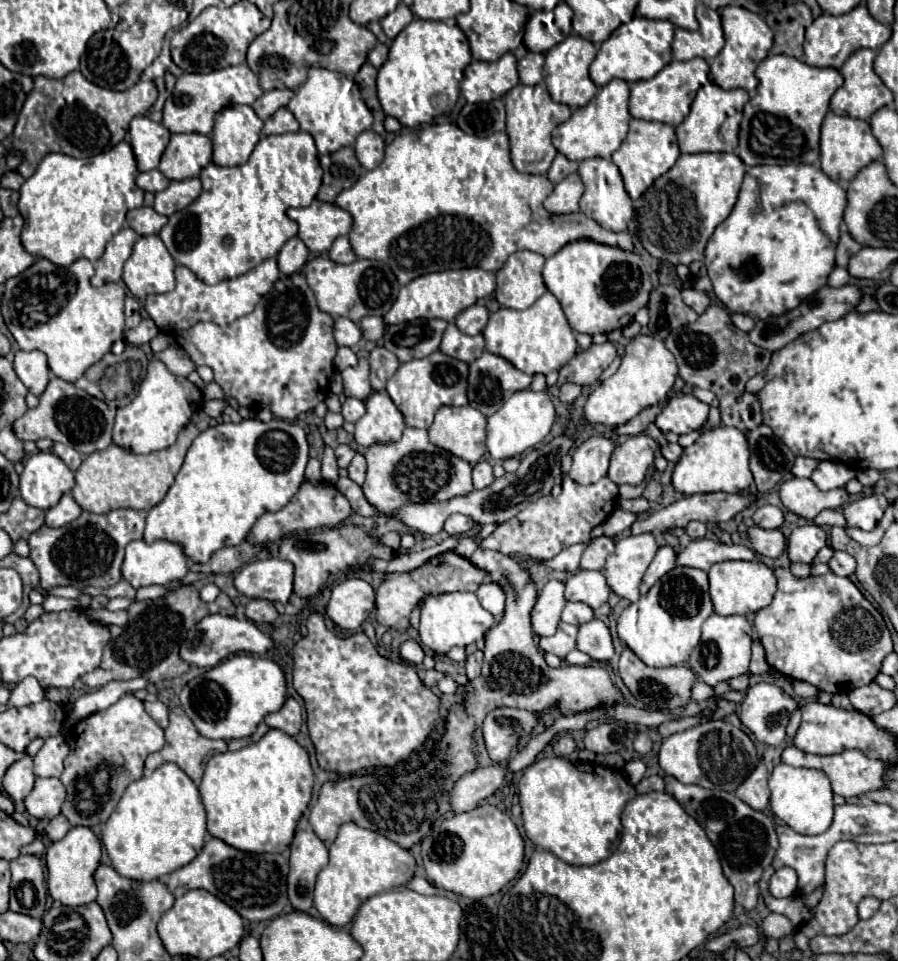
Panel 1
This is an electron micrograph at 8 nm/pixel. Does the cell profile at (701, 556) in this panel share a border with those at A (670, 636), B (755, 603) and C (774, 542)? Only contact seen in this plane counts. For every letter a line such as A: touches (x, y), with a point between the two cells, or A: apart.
A: touches (692, 567)
B: touches (731, 560)
C: touches (754, 551)

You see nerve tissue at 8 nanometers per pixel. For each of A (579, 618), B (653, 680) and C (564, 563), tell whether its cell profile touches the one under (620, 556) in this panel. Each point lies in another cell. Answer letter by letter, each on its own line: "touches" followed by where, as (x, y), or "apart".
A: apart
B: apart
C: apart

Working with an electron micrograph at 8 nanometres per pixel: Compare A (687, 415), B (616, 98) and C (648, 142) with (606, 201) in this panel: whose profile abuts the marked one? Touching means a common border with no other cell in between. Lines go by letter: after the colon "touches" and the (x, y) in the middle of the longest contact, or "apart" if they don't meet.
A: apart
B: touches (594, 157)
C: touches (622, 180)

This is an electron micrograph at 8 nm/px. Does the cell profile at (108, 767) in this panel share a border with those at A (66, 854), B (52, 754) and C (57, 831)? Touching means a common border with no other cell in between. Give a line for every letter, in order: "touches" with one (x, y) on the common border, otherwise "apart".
A: touches (83, 825)
B: touches (66, 755)
C: touches (67, 818)

